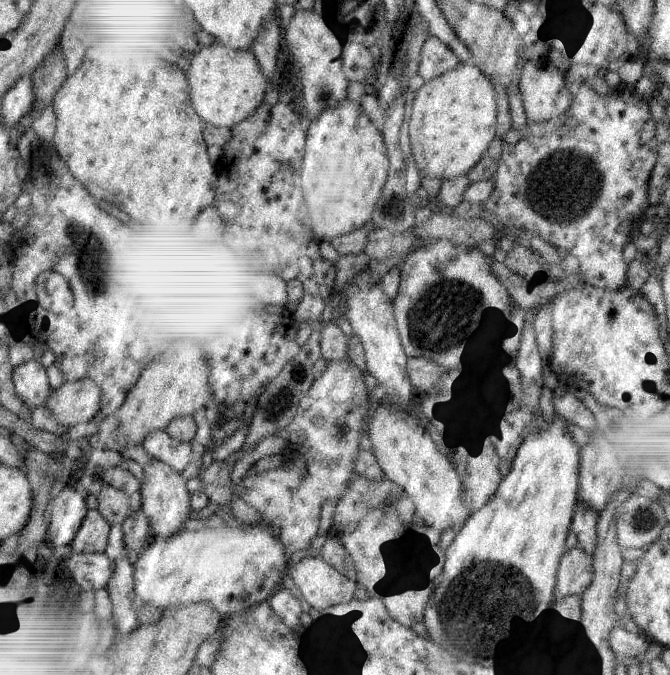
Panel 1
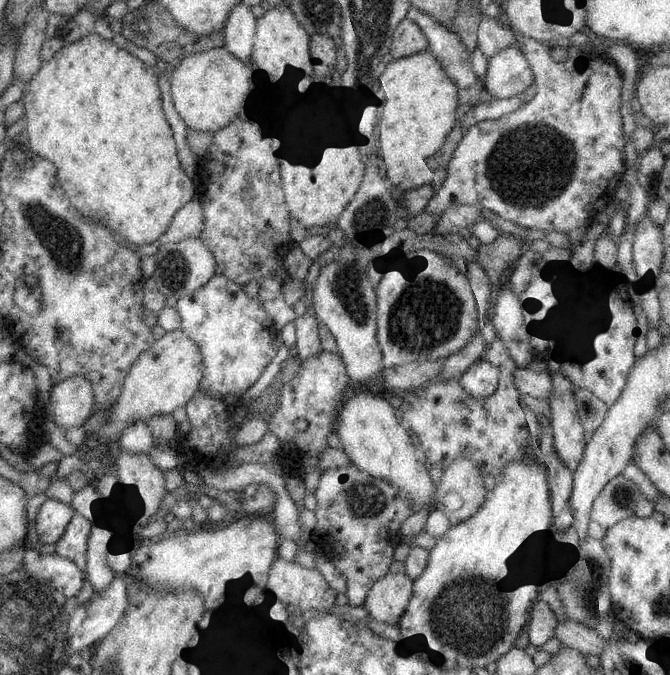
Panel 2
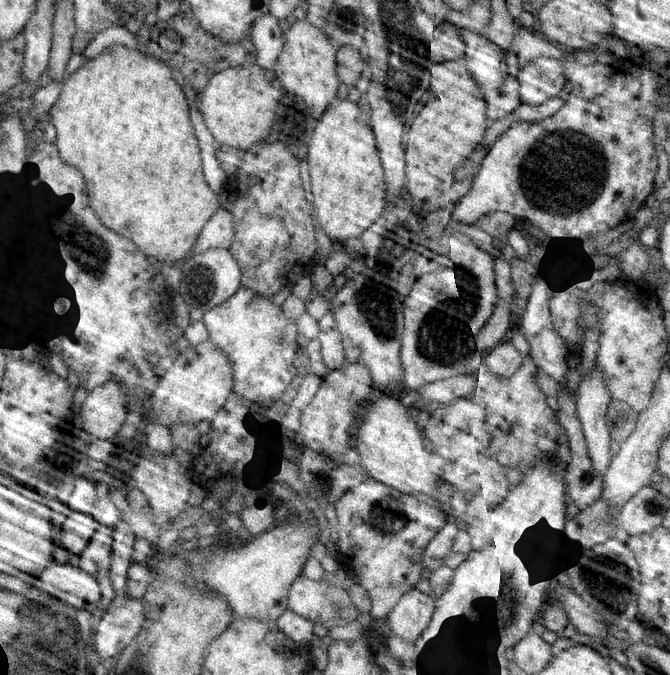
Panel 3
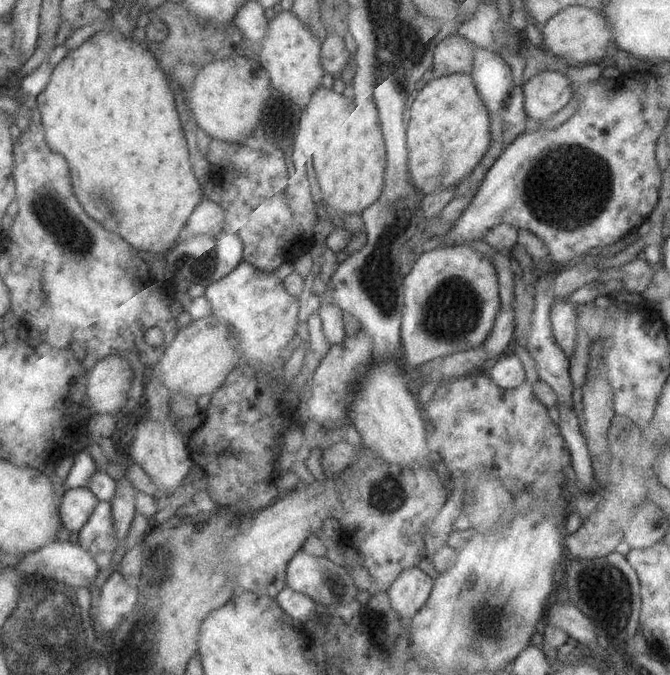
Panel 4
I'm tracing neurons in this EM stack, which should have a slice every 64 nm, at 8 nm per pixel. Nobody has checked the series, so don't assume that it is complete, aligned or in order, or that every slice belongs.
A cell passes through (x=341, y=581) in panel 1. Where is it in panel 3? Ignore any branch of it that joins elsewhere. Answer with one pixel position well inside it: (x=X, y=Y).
(x=316, y=601)

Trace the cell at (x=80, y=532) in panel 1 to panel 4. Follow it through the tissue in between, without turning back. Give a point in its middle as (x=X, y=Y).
(x=98, y=539)

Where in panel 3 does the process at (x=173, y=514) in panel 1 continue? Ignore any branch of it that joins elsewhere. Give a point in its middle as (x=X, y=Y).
(x=160, y=477)

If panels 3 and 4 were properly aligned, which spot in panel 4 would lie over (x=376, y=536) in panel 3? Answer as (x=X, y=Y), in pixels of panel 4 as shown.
(x=374, y=513)

